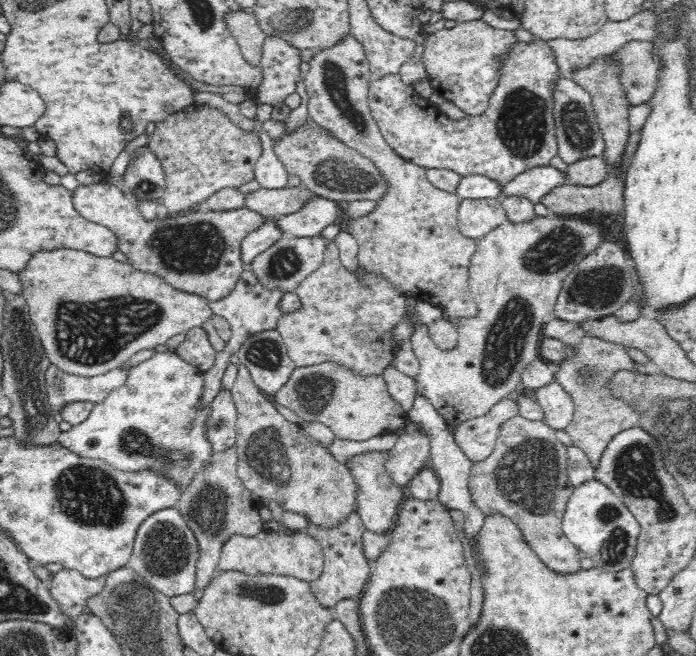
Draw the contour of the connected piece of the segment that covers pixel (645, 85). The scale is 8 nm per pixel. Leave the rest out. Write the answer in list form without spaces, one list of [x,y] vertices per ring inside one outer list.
[[[636,40],[623,44],[610,55],[610,59],[618,60],[622,67],[618,78],[630,106],[651,100],[659,86],[660,63],[654,55],[654,48],[652,41]]]

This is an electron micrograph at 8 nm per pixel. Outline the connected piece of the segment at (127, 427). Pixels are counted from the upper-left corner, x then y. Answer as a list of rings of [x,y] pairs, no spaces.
[[[173,352],[156,353],[152,358],[130,368],[125,385],[115,388],[101,403],[95,404],[85,422],[72,426],[68,432],[61,432],[57,442],[78,456],[103,460],[124,472],[135,473],[146,469],[158,471],[184,490],[207,467],[213,453],[206,439],[210,405],[205,409],[196,407],[203,388],[203,372],[200,369]]]

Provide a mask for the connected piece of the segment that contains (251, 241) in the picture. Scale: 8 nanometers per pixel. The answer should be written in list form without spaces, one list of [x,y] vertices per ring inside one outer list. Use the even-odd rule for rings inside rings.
[[[267,218],[256,230],[253,230],[240,244],[240,258],[248,268],[251,260],[269,246],[272,246],[280,237],[284,236],[280,227],[276,225],[276,218]]]

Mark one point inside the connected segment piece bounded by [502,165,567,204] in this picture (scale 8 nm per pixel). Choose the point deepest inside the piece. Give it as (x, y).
(534, 183)

